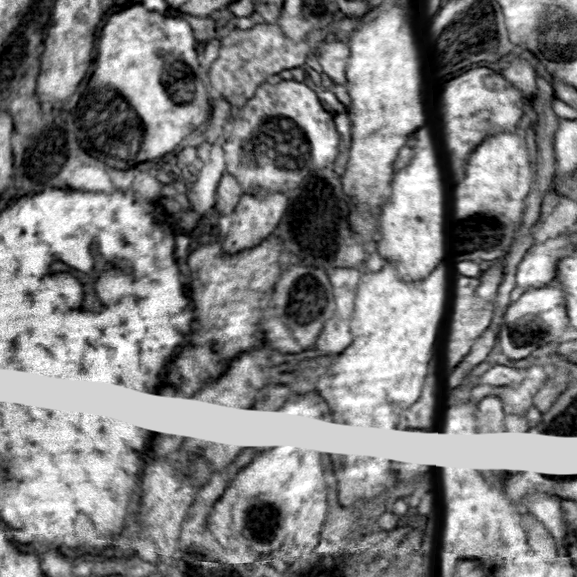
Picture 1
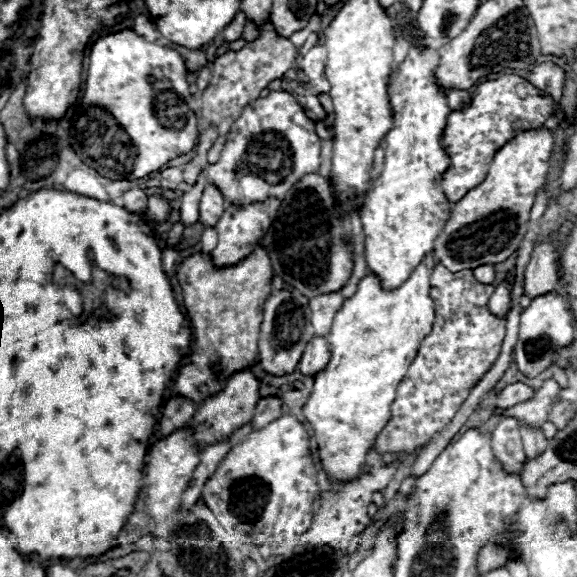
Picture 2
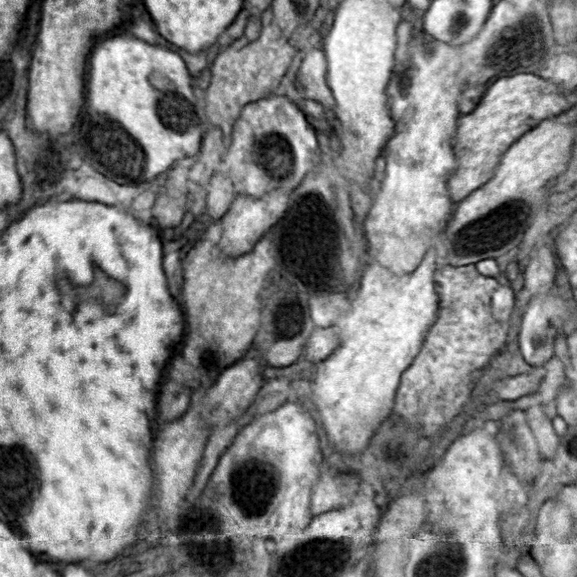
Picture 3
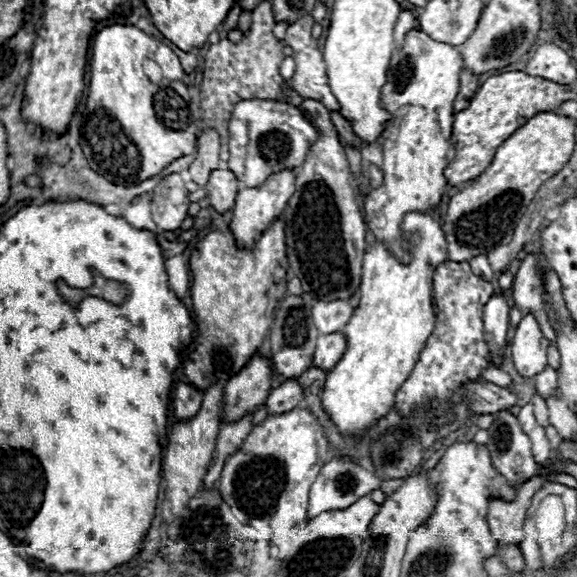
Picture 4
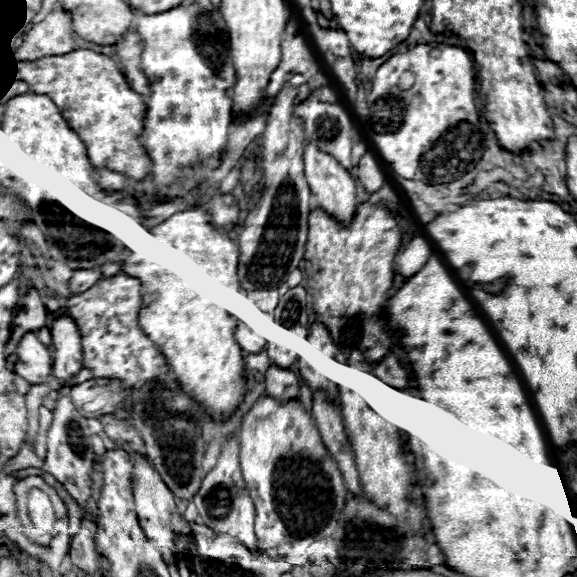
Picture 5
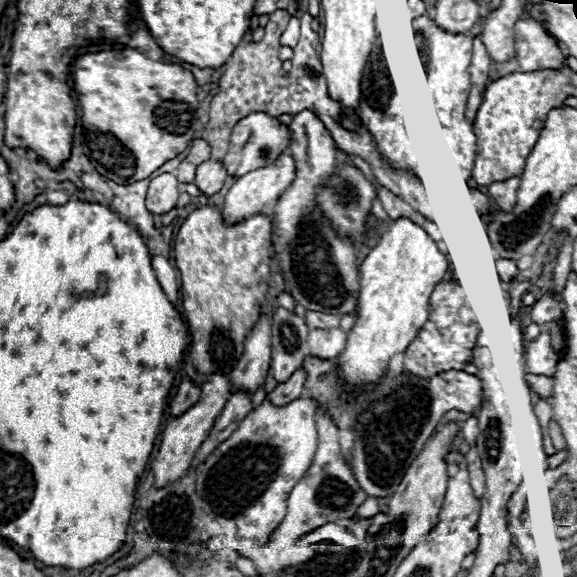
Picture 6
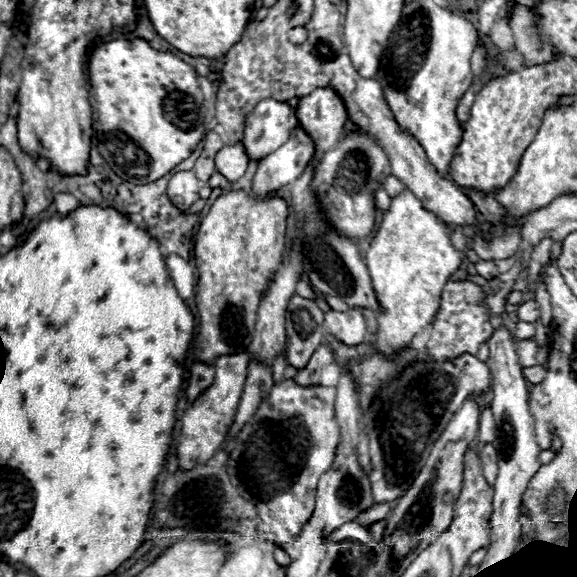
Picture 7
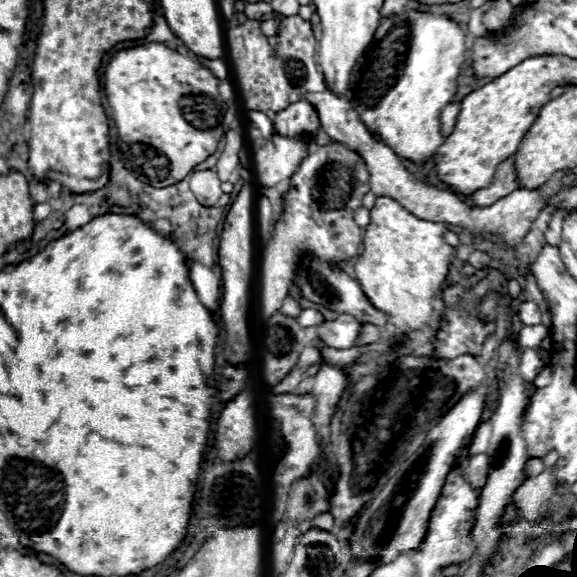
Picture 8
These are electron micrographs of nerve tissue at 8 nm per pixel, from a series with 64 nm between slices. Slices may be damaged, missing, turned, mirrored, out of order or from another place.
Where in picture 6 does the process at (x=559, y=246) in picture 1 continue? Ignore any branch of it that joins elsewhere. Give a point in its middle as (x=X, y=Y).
(x=546, y=309)

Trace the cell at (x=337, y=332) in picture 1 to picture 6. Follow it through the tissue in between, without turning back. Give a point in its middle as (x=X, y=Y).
(x=325, y=344)

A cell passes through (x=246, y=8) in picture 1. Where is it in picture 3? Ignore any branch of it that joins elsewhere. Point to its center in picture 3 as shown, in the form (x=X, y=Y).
(x=236, y=31)

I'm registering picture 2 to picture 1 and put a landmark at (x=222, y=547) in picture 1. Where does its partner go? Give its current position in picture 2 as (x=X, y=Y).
(x=210, y=525)

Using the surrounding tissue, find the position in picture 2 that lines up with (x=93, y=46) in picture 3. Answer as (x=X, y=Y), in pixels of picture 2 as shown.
(x=94, y=42)

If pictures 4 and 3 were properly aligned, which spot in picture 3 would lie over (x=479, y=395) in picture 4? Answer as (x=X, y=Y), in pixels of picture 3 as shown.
(x=485, y=383)

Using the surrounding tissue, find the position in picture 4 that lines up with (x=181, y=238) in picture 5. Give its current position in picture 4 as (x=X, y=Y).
(x=420, y=235)

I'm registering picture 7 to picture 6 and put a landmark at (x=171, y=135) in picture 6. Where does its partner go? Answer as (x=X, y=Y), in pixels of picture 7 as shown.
(x=180, y=130)

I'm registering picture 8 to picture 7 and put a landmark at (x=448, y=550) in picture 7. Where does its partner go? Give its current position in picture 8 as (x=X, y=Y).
(x=412, y=564)

